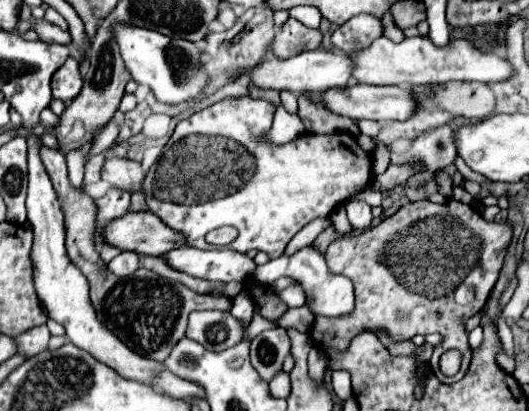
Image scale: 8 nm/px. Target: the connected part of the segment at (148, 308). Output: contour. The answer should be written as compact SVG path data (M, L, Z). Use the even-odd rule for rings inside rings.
M41 148L41 160L47 168L47 174L53 182L57 198L61 202L65 214L65 230L67 230L67 254L71 262L85 274L91 286L91 302L97 312L97 318L119 338L127 348L137 352L139 356L147 356L149 360L163 362L177 340L183 338L187 328L187 316L191 310L221 310L229 312L233 306L233 298L225 296L203 296L185 288L185 284L167 280L155 272L137 272L127 278L113 276L107 264L101 260L99 252L95 250L95 226L97 226L97 204L95 200L85 194L85 190L71 186L67 178L65 154ZM193 298L193 308L191 308Z

